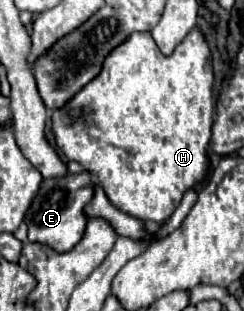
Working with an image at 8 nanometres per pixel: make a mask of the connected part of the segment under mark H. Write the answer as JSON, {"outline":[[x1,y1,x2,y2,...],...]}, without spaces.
{"outline":[[194,28,176,48,174,54,164,56,156,42,152,40,150,32,142,32,142,34,130,34,130,38,126,38,126,42,122,42,122,46,116,46,108,56,106,62,102,64,102,70,98,74,98,78,90,80,78,94,74,94,74,98,70,98,70,102,66,102,66,106,58,108,52,112,52,132,56,138,56,146,62,150,62,154,68,160,76,160,84,170,92,172,100,186,104,188,108,200,122,212,142,220,142,222,152,222,152,224,162,224,166,222,166,218,170,218,170,214,174,212,174,208,178,206,178,202,182,200,184,192,192,186,196,186,206,170,208,170,208,148,210,142,210,128,212,128,212,118,214,118,214,106,212,106,212,84,214,84,214,76,212,76,212,54,208,48,208,42,204,38,204,34]]}

